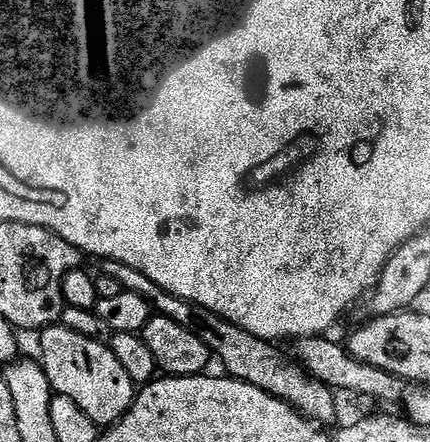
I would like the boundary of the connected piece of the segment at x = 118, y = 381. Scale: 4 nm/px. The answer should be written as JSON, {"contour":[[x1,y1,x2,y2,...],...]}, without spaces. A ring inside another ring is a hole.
{"contour":[[60,322,40,329,40,336,39,363,56,395,71,398,71,402,75,402,75,406,79,406,79,410,83,410,83,414,98,426,115,425,128,414,139,388,127,378,127,370,123,370,109,344,75,334,75,330,67,330]]}

